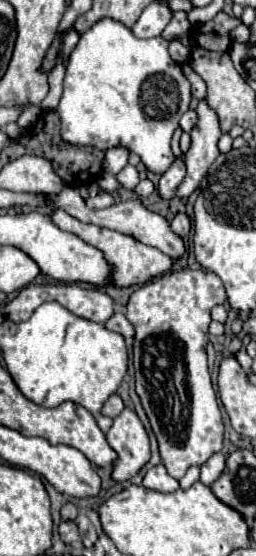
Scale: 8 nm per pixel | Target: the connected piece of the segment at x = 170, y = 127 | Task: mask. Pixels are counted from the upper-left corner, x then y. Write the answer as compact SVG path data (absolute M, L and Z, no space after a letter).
M112 18L98 20L86 34L80 36L78 46L74 48L64 78L64 94L56 108L62 120L62 140L76 146L92 146L98 150L108 150L124 146L130 152L138 154L142 164L154 172L164 174L174 162L170 150L170 140L182 114L190 108L192 92L190 82L182 72L182 66L176 64L168 54L168 42L164 38L138 40L122 22Z

